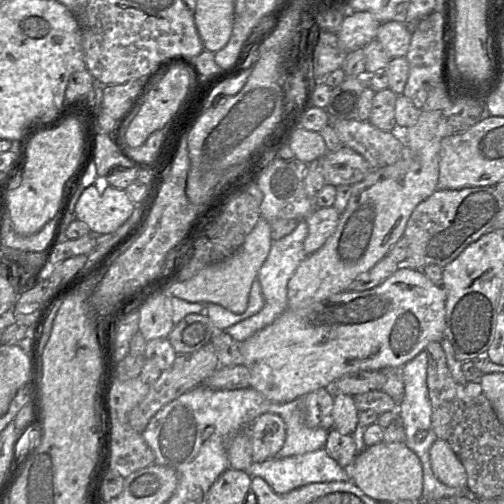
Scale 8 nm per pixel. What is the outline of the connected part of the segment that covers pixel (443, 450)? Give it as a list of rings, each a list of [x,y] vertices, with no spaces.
[[[437,438],[429,455],[432,471],[443,484],[454,488],[467,486],[466,469],[448,442]]]

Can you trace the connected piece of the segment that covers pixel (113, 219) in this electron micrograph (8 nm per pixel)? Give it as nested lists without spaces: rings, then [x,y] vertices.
[[[95,183],[82,192],[75,215],[88,225],[92,234],[103,235],[121,227],[131,217],[135,206],[125,189]]]

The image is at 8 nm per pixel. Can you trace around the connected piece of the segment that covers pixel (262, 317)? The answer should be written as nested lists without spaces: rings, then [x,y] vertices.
[[[305,220],[299,221],[297,227],[287,236],[273,241],[270,252],[264,261],[257,279],[260,282],[264,298],[263,308],[255,315],[244,319],[225,331],[237,342],[243,342],[255,333],[273,323],[287,308],[287,285],[290,278],[308,256],[304,250],[304,240],[308,235],[308,224]]]

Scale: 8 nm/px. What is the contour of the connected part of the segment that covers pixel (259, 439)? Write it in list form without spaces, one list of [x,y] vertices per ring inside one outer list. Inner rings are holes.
[[[276,413],[261,414],[249,427],[254,462],[274,458],[286,438],[286,425]]]

